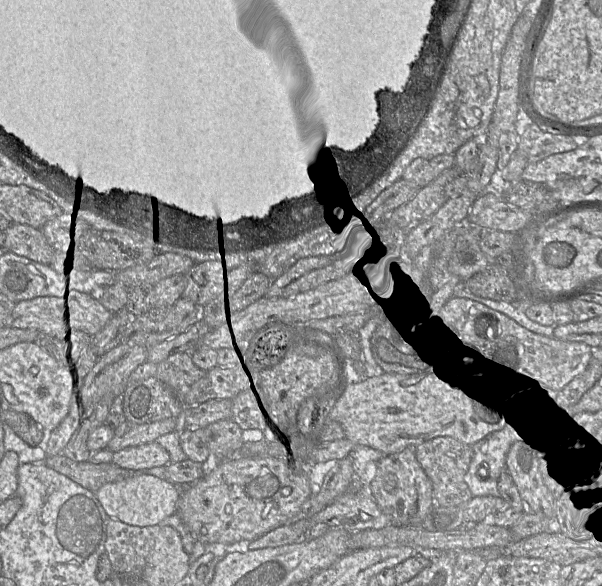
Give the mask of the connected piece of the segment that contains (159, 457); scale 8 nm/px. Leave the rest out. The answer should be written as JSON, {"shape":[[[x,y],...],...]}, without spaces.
{"shape":[[[152,442],[114,452],[111,463],[124,469],[146,471],[153,467],[165,467],[170,459],[165,448]]]}

